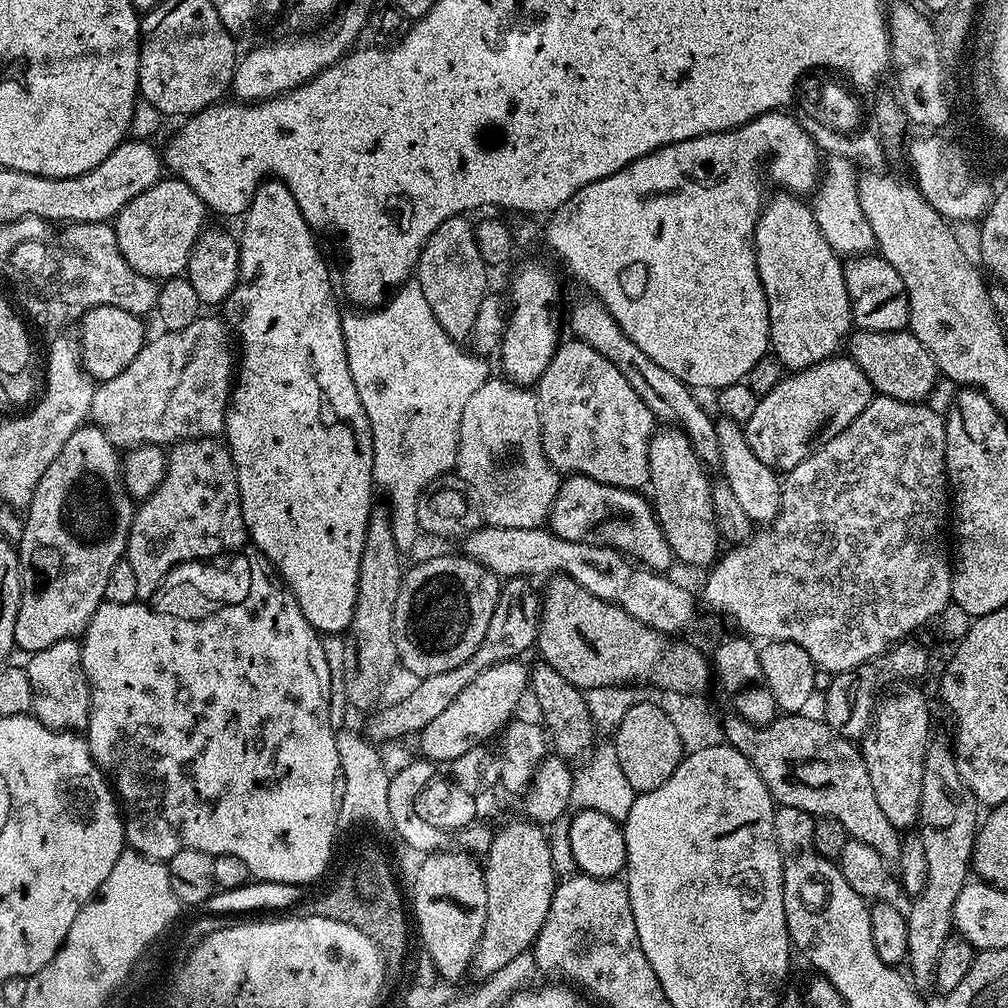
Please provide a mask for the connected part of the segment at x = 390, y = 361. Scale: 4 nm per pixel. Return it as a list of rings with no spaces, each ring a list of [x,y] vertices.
[[[414,278],[409,279],[395,289],[383,304],[371,310],[348,311],[345,311],[342,316],[342,334],[346,342],[346,358],[350,362],[350,378],[354,378],[354,390],[358,390],[362,410],[366,410],[366,418],[370,422],[370,430],[372,431],[372,445],[374,446],[372,479],[375,487],[379,491],[381,488],[384,491],[385,498],[388,499],[386,508],[391,515],[394,542],[397,543],[400,550],[406,550],[406,548],[414,547],[416,539],[422,536],[421,526],[418,522],[419,496],[423,494],[428,484],[442,476],[449,475],[455,469],[456,451],[459,444],[459,423],[462,422],[462,412],[466,407],[466,402],[469,401],[474,392],[489,380],[489,361],[469,354],[457,341],[450,338],[450,334],[446,334],[446,330],[442,330],[442,326],[438,326],[438,318],[434,318],[434,310],[430,310],[430,302],[426,302],[426,294],[422,294],[422,286]]]

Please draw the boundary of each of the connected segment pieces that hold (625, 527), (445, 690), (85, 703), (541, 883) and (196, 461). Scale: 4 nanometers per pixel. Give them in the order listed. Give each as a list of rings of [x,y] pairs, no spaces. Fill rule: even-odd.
[[[573,473],[561,481],[548,517],[549,531],[560,538],[566,538],[567,541],[582,541],[587,544],[614,548],[622,554],[627,554],[649,571],[657,574],[667,573],[671,564],[674,564],[672,548],[665,540],[664,532],[649,499],[642,498],[640,495],[642,494],[635,489],[610,486],[589,476]]]
[[[508,578],[500,585],[500,597],[494,606],[494,614],[490,614],[490,626],[486,626],[486,638],[482,638],[482,646],[474,650],[474,654],[460,666],[454,666],[454,670],[445,670],[442,674],[430,674],[419,681],[420,684],[413,692],[408,692],[397,704],[388,704],[377,707],[368,717],[368,729],[366,735],[372,742],[380,740],[396,740],[399,736],[406,736],[410,732],[419,734],[424,731],[482,670],[490,670],[498,662],[515,660],[523,657],[523,652],[533,651],[536,634],[538,631],[538,620],[535,615],[528,616],[528,604],[524,601],[525,581],[520,578]]]
[[[79,639],[54,642],[54,646],[46,646],[46,650],[38,650],[27,657],[26,667],[30,686],[34,690],[34,702],[31,715],[36,717],[42,726],[51,728],[54,732],[76,732],[87,729],[92,705],[92,692],[88,689],[88,679],[82,666],[82,650]]]
[[[521,818],[504,824],[493,831],[492,841],[486,853],[482,867],[486,886],[486,920],[482,930],[481,941],[473,954],[471,971],[477,972],[480,978],[493,976],[506,962],[510,962],[522,952],[529,951],[535,943],[536,936],[541,932],[542,923],[549,913],[550,902],[553,900],[553,890],[558,883],[552,860],[552,849],[549,837],[537,823]]]
[[[216,438],[181,440],[179,444],[171,445],[166,474],[158,490],[154,490],[154,494],[139,501],[132,514],[126,559],[134,569],[138,585],[137,601],[151,601],[158,586],[172,573],[172,568],[178,566],[178,562],[186,562],[189,558],[198,558],[200,561],[211,560],[213,556],[236,554],[243,549],[240,548],[243,544],[248,543],[248,531],[242,518],[240,491],[231,452]]]

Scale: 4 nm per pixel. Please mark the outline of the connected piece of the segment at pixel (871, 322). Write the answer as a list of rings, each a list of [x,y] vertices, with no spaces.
[[[879,254],[854,256],[843,261],[846,290],[852,303],[852,319],[857,329],[866,332],[902,332],[908,328],[908,295],[902,274]]]

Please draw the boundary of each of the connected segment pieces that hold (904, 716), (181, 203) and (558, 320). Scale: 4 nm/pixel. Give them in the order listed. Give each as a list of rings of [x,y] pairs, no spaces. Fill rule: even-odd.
[[[916,686],[901,688],[904,688],[901,692],[893,696],[885,695],[877,703],[872,725],[858,747],[866,762],[866,774],[870,774],[870,786],[874,786],[874,798],[878,798],[878,806],[882,806],[882,814],[886,814],[894,827],[908,830],[920,819],[922,770],[926,762],[932,716],[928,713],[927,698]]]
[[[161,178],[150,190],[142,190],[134,202],[127,204],[114,218],[118,250],[146,278],[163,282],[187,269],[190,250],[206,227],[204,219],[210,209],[179,178]]]
[[[524,264],[516,272],[512,280],[512,309],[507,309],[498,357],[504,367],[503,375],[513,385],[532,386],[539,380],[540,375],[550,366],[550,358],[556,353],[556,345],[561,343],[560,324],[562,328],[562,312],[560,316],[560,292],[556,289],[556,280],[540,264]]]

